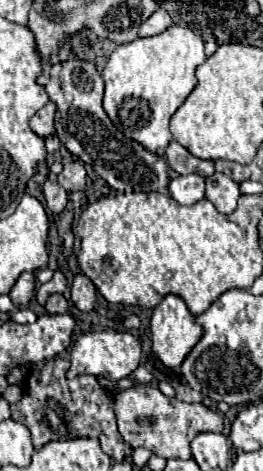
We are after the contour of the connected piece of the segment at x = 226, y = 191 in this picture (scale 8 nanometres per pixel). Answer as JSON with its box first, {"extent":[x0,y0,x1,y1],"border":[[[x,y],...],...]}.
{"extent":[206,173,240,215],"border":[[[214,173],[206,179],[206,199],[212,201],[222,215],[232,215],[240,199],[240,187],[224,173]]]}

